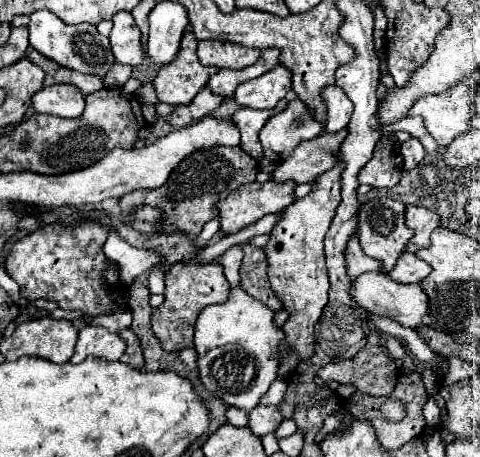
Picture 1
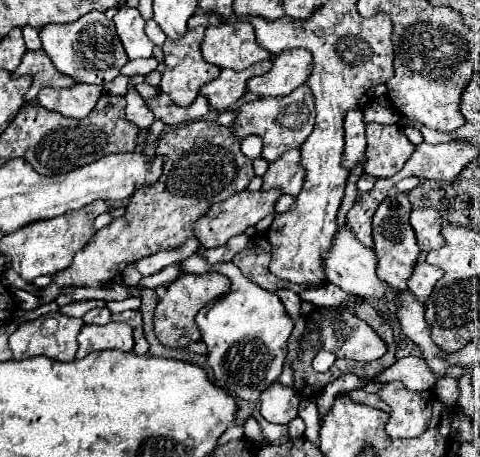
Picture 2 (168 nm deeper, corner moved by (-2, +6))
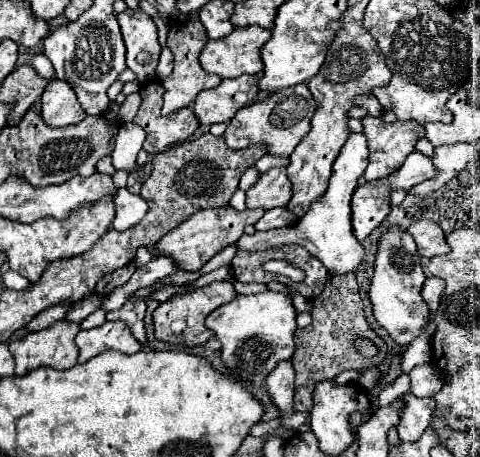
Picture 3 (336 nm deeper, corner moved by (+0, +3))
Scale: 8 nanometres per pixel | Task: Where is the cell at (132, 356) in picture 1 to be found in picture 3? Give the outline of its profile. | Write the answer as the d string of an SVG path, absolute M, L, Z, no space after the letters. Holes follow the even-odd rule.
M129 297L127 303L121 309L109 311L107 319L121 319L121 321L125 321L129 325L129 329L133 331L133 337L141 345L145 345L147 337L145 337L145 329L143 329L143 315L145 315L145 301Z

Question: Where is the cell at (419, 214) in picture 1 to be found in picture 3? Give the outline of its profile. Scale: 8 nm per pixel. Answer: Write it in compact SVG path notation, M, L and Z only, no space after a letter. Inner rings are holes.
M431 219L413 221L411 227L409 227L409 233L413 235L421 257L431 259L431 257L437 257L437 255L443 255L443 253L449 251L449 245L445 241L443 229Z

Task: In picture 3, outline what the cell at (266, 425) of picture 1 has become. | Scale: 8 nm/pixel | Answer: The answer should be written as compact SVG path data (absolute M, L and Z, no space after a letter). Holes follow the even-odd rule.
M291 361L279 363L279 367L267 377L267 391L273 405L279 409L279 417L289 417L293 413L293 379L295 371Z

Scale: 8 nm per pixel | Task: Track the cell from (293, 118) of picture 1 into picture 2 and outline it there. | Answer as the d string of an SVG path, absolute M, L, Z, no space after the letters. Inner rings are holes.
M299 86L293 94L289 96L277 96L277 98L259 98L253 102L247 102L237 108L235 120L231 124L233 136L243 140L245 136L259 136L263 140L263 158L267 162L277 160L283 152L289 148L299 148L305 138L313 132L315 128L315 104L313 104L313 92L307 86ZM273 128L275 132L275 142L265 140L265 132Z

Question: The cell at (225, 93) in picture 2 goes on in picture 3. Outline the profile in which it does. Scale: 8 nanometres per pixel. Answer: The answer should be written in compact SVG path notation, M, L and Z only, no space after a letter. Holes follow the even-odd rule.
M261 73L257 75L239 75L235 79L223 79L217 87L213 89L205 89L197 95L195 103L193 103L193 111L199 117L201 125L213 125L213 123L227 123L241 107L251 105L253 101L257 101L257 81L261 79Z

